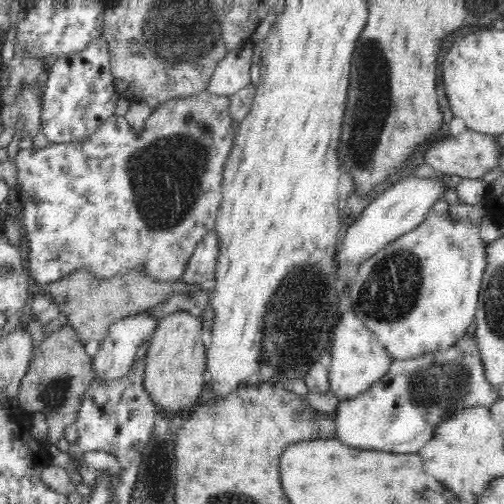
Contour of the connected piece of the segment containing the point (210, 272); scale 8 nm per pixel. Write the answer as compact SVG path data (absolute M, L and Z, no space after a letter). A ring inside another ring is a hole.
M215 229L209 230L194 248L194 252L186 264L186 270L182 274L183 282L201 285L202 282L214 278L216 260L220 256L218 244L220 244L218 233Z

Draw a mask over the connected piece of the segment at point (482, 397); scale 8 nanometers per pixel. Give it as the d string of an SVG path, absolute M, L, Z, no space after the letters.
M475 335L470 338L464 336L452 347L438 350L438 353L424 354L414 360L394 360L384 378L374 382L366 392L358 394L358 397L340 401L331 416L336 425L337 439L348 446L396 454L417 453L433 437L436 426L444 418L454 414L455 410L475 404L490 408L500 398L498 391L486 381Z

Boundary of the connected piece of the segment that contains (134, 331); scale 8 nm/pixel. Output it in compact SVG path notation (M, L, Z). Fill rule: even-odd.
M145 312L116 320L100 343L96 354L91 357L95 376L100 378L104 385L112 385L130 372L130 368L136 361L137 348L148 340L157 324L158 320Z

